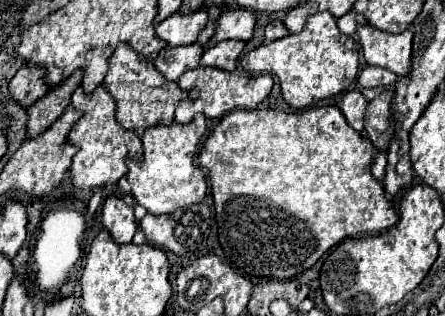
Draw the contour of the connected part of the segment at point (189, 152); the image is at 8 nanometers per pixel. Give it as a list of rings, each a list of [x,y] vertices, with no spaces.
[[[196,114],[192,122],[172,126],[152,126],[142,134],[144,158],[142,162],[128,162],[128,182],[132,186],[132,196],[138,206],[144,206],[150,214],[172,214],[176,208],[200,202],[206,196],[208,184],[204,172],[194,166],[196,150],[206,132],[204,114]]]

